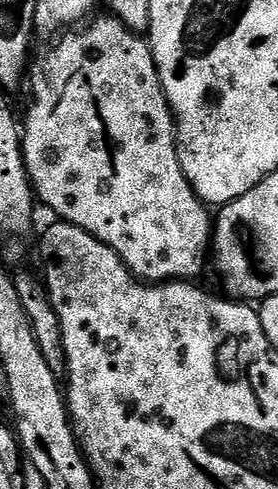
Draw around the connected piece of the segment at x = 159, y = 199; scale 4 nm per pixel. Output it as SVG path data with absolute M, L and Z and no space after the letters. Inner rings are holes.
M96 17L90 25L83 28L88 28L88 30L80 29L78 32L71 32L60 37L56 41L60 42L51 50L51 74L39 74L35 79L33 79L34 77L30 79L30 82L32 81L31 107L27 110L27 126L25 122L25 129L21 134L23 162L27 165L27 176L31 180L38 201L42 205L44 202L55 213L56 219L80 226L85 232L89 232L94 238L101 240L101 244L113 248L113 252L117 252L117 256L121 256L121 260L136 278L148 284L198 279L198 274L203 270L203 257L206 254L208 257L209 247L213 242L212 211L199 201L195 189L191 187L181 168L175 132L175 116L171 113L171 106L167 102L167 93L163 90L163 85L159 79L159 69L155 66L155 57L148 39L128 28L118 18L106 17Z

